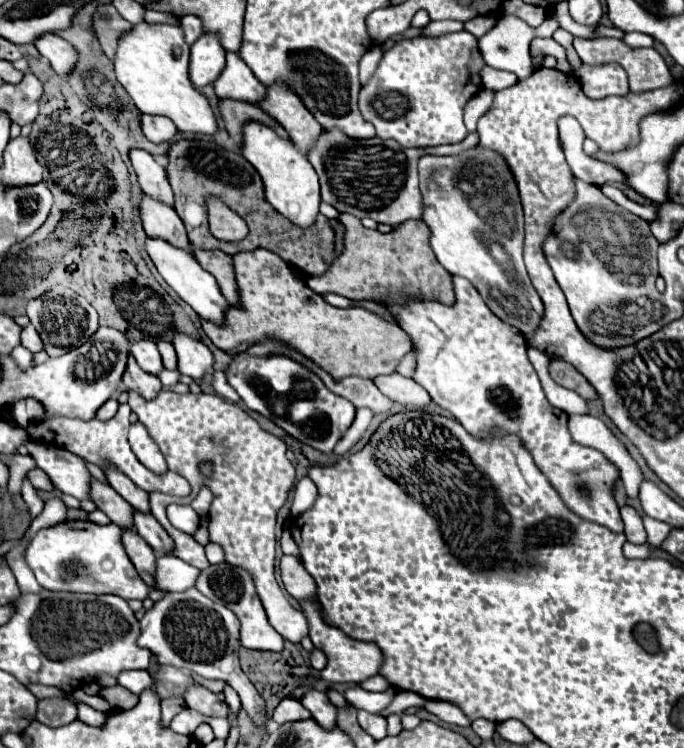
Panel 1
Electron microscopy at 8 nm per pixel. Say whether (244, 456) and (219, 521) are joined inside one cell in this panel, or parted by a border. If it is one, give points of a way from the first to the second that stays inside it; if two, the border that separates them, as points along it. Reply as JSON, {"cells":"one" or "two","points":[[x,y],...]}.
{"cells":"one","points":[[248,484],[228,521]]}

